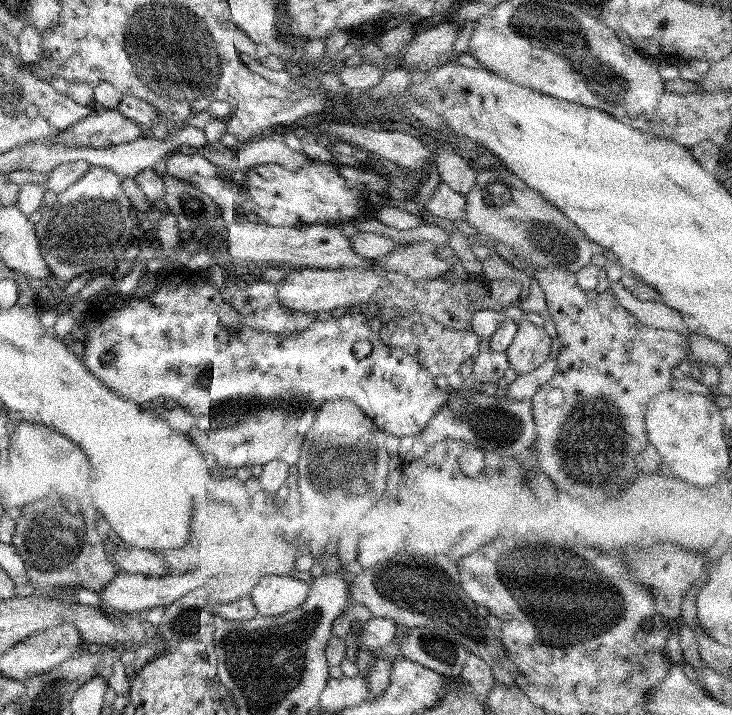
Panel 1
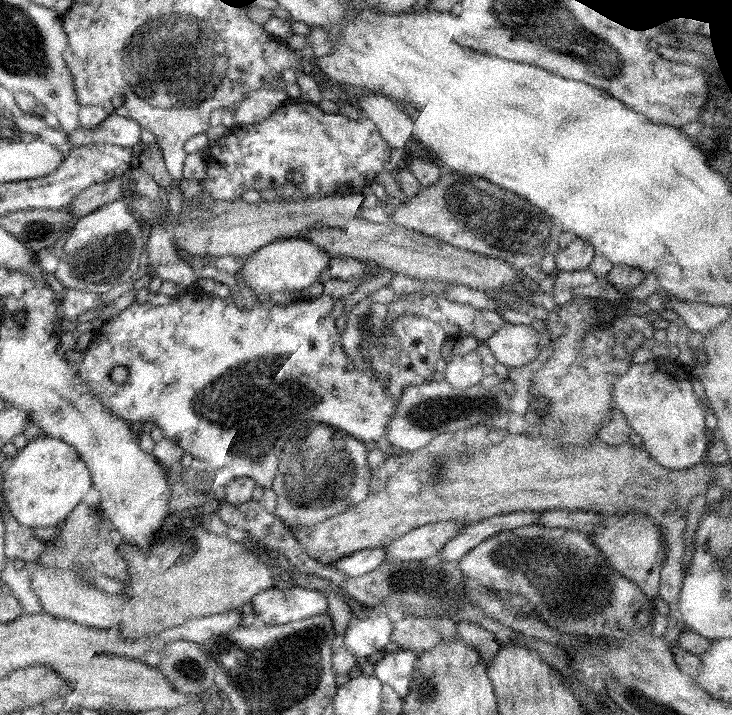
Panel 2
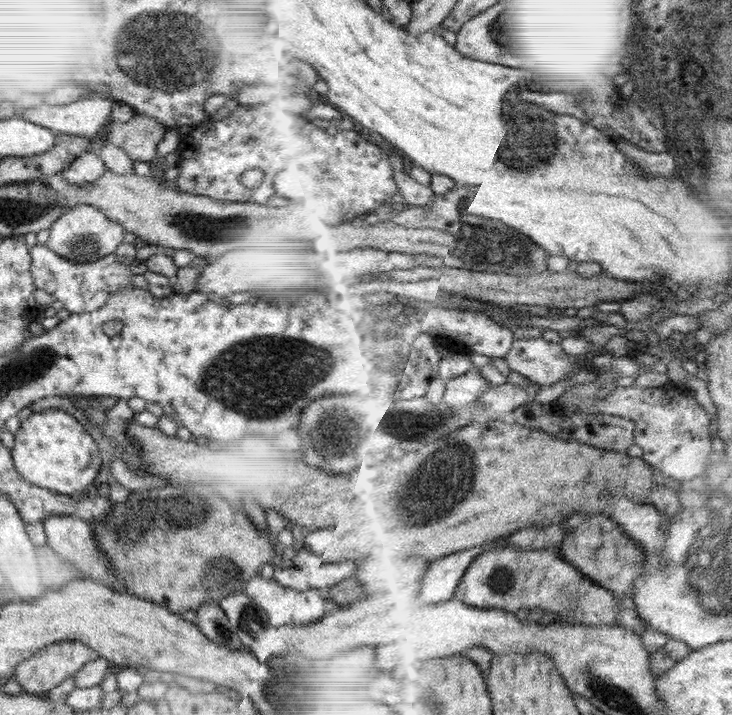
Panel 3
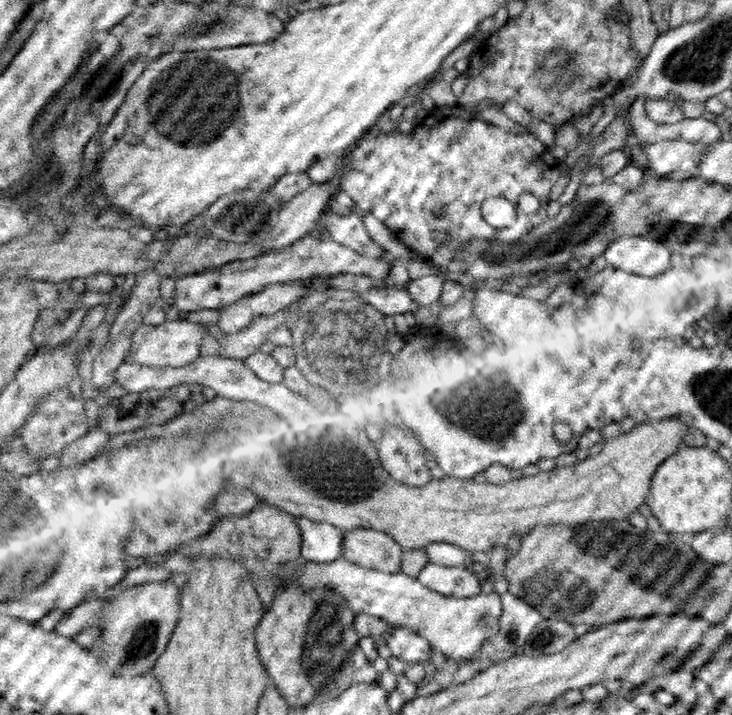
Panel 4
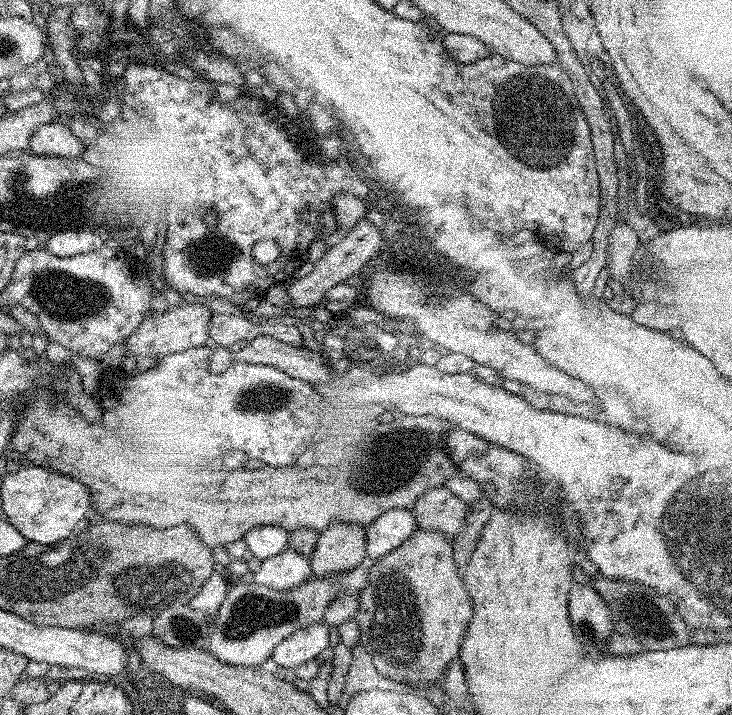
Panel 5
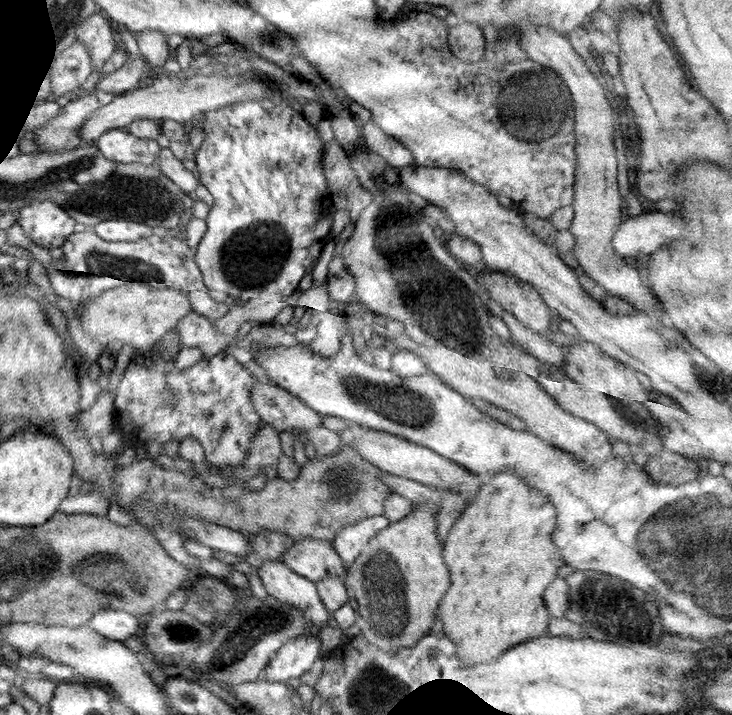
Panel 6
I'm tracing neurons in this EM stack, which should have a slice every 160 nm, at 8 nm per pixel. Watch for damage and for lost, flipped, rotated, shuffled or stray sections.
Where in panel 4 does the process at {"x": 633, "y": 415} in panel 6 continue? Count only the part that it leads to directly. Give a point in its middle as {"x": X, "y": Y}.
{"x": 176, "y": 343}

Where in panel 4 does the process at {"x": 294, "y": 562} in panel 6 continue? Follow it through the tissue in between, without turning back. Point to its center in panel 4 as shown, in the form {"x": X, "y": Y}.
{"x": 376, "y": 550}

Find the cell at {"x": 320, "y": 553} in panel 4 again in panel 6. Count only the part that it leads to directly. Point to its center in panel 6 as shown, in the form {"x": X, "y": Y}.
{"x": 347, "y": 543}

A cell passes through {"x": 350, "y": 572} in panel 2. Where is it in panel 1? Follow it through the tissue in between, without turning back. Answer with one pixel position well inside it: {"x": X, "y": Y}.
{"x": 373, "y": 548}

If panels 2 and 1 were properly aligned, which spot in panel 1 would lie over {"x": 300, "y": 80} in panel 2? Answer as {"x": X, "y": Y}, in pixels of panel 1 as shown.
{"x": 293, "y": 128}

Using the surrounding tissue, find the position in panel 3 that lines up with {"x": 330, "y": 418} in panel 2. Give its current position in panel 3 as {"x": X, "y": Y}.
{"x": 348, "y": 375}

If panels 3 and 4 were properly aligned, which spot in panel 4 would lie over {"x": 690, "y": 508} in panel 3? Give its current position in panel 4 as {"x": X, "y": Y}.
{"x": 25, "y": 493}

